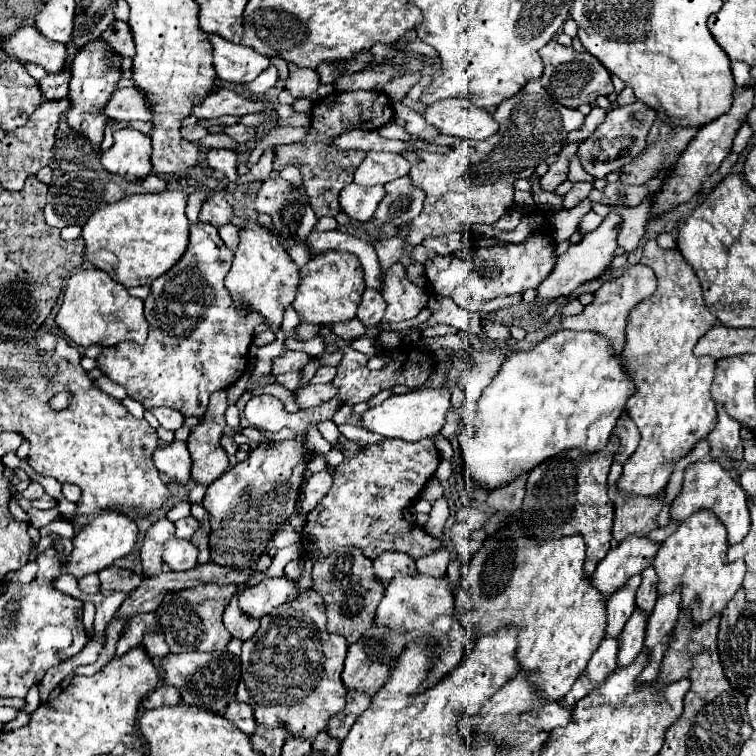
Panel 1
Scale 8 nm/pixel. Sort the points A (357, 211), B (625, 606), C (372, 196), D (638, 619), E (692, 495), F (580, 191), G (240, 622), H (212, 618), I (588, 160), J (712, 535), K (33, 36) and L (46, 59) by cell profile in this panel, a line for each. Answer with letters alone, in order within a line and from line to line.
A C
B
D
E
F
G
H
I
J
K L

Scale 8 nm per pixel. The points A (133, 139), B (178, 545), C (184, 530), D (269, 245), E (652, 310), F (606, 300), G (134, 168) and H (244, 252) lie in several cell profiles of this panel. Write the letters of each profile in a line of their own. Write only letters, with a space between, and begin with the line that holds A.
A G
B
C
D H
E
F

